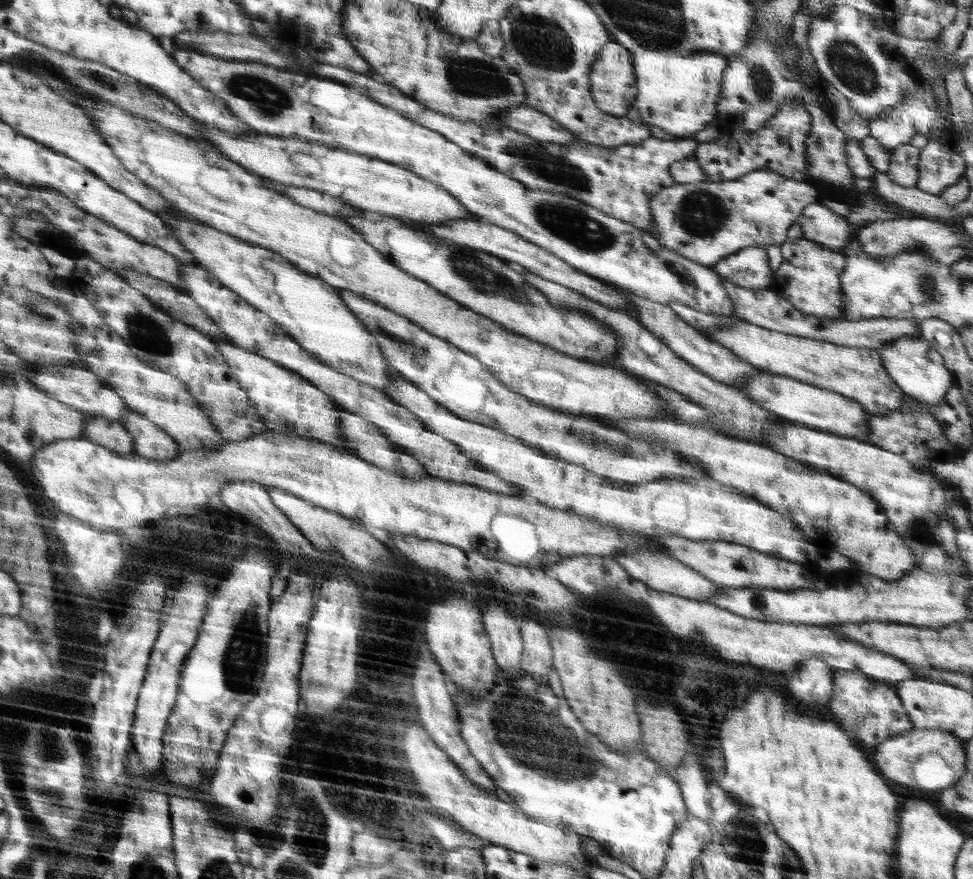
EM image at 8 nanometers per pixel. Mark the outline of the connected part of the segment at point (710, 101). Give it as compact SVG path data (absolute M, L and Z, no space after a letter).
M656 49L633 50L631 56L638 89L634 105L644 122L659 126L679 139L692 136L716 118L716 103L728 64L726 56L712 51L662 56Z

